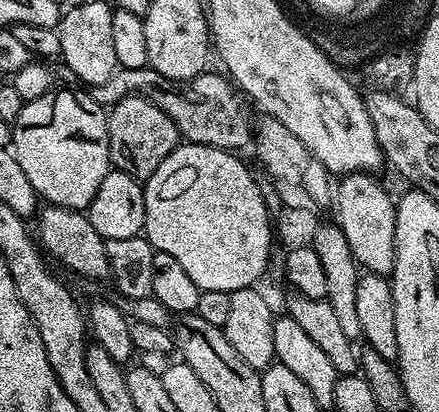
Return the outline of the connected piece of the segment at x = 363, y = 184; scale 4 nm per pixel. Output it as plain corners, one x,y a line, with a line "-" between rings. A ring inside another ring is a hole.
346,173
336,182
335,224
343,231
343,239
347,239
347,247
351,247
353,260
364,272
389,275
392,274
395,263
397,207
394,194
389,194
377,179
367,173

